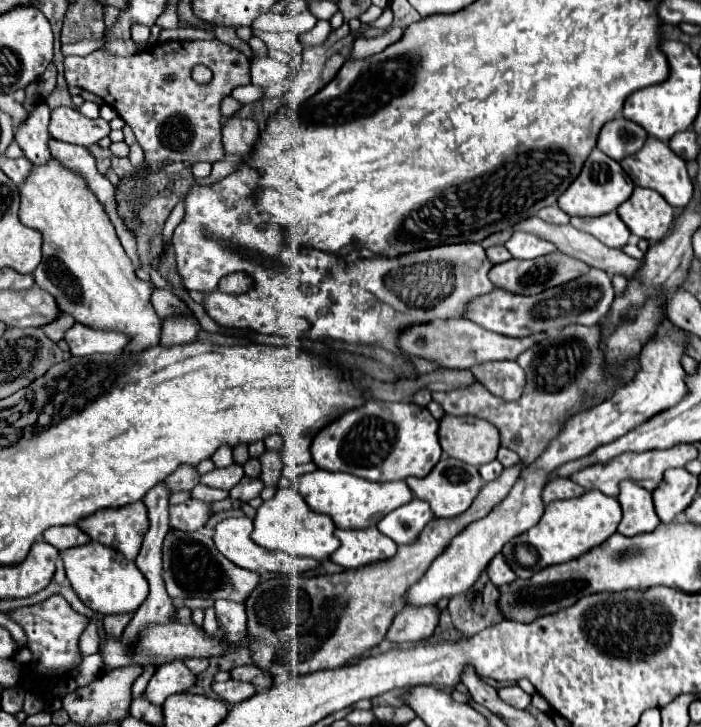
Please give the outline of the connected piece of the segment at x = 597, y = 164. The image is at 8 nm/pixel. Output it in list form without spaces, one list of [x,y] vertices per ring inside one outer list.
[[[593,149],[591,155],[587,157],[583,171],[579,173],[579,177],[569,185],[569,189],[559,197],[559,207],[567,213],[567,215],[575,215],[575,217],[599,217],[605,213],[615,211],[623,201],[627,201],[633,193],[635,185],[633,181],[625,175],[623,167],[613,161],[611,157],[607,157],[605,153],[601,153],[599,149]]]

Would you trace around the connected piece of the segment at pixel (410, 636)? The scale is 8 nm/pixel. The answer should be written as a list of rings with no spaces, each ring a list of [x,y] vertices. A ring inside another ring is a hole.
[[[437,607],[403,609],[395,615],[385,639],[391,643],[419,643],[433,635],[437,621]]]

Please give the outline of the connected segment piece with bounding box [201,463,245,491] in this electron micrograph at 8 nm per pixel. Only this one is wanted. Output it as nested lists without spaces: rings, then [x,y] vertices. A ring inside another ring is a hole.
[[[233,463],[233,465],[229,465],[229,467],[213,469],[211,473],[205,473],[205,475],[201,477],[201,483],[209,485],[209,487],[217,487],[217,489],[227,489],[227,491],[229,491],[233,485],[237,485],[237,483],[241,481],[243,475],[245,475],[245,473],[243,473],[243,467],[237,465],[237,463]]]

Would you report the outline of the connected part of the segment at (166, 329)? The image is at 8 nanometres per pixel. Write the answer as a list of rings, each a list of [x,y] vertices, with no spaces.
[[[183,315],[183,317],[167,317],[163,321],[163,337],[161,345],[165,347],[175,347],[175,345],[185,345],[193,343],[197,339],[199,331],[199,321],[193,315]]]

